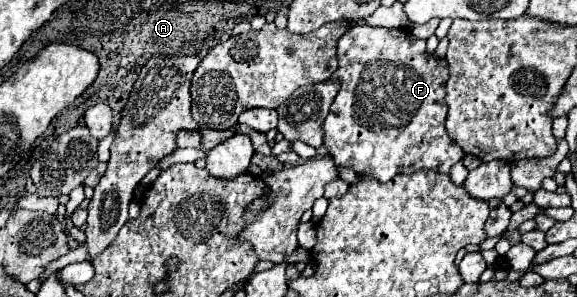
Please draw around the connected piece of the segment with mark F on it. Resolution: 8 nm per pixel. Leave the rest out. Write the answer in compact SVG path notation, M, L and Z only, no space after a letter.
M355 25L351 27L337 45L337 57L339 57L339 69L333 73L333 79L341 79L341 91L337 93L331 111L325 119L325 147L331 153L331 157L335 159L335 165L343 165L353 169L357 175L373 175L379 181L389 181L399 173L413 173L417 169L433 169L433 171L441 171L441 173L449 173L451 165L463 159L463 151L459 147L455 147L455 143L449 139L449 135L445 135L445 117L447 117L447 107L445 107L445 83L449 79L449 67L445 59L439 59L433 53L425 51L425 41L421 39L413 39L411 33L407 29L387 29L387 27L369 27L369 25Z

